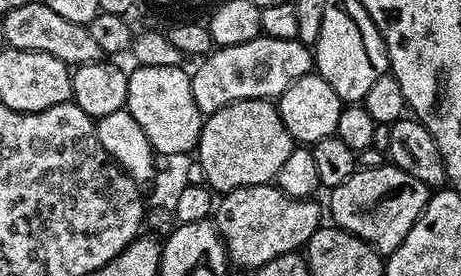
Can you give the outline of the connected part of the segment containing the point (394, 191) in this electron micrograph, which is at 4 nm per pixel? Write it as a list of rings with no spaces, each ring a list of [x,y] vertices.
[[[384,162],[380,168],[359,168],[348,180],[341,182],[341,186],[330,189],[329,216],[335,219],[332,220],[334,227],[367,241],[386,258],[405,242],[405,234],[413,230],[413,222],[417,222],[425,210],[428,195],[425,182],[413,178],[413,174],[405,174],[405,170],[390,162]]]

